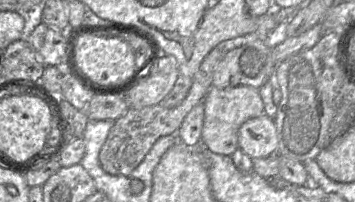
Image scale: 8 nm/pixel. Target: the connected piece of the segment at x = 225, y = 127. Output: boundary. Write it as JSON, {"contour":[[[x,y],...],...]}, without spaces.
{"contour":[[[212,86],[205,98],[204,123],[201,142],[211,151],[220,155],[231,156],[238,149],[238,131],[243,123],[264,114],[264,104],[257,88],[236,86],[216,88]]]}

